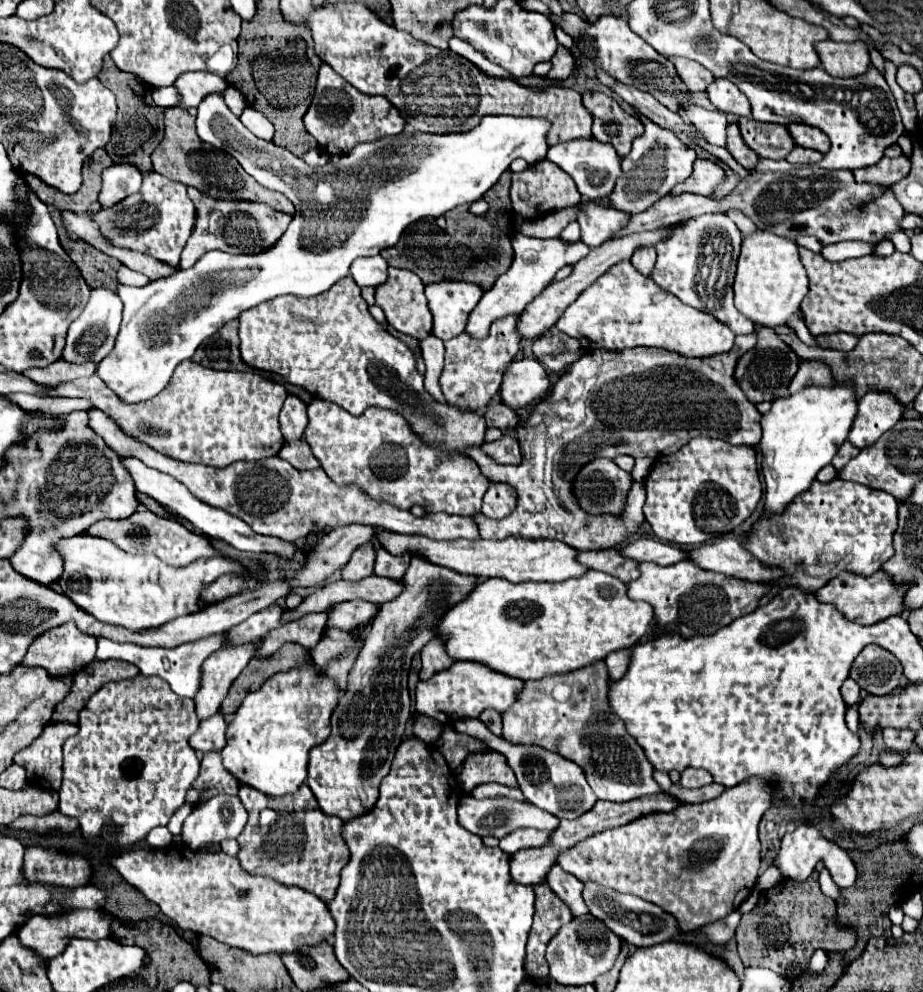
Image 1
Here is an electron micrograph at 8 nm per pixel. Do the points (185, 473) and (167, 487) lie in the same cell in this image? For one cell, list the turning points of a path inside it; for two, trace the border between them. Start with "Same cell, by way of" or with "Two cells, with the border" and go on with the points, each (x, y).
Two cells, with the border (139, 460), (149, 466), (149, 468), (154, 468), (159, 472), (164, 472), (176, 478), (189, 489), (191, 494), (194, 494), (199, 500), (209, 505)

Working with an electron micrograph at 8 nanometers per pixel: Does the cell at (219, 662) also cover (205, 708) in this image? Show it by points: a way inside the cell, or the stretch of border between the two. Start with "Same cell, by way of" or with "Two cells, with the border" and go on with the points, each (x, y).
Same cell, by way of (209, 682)

